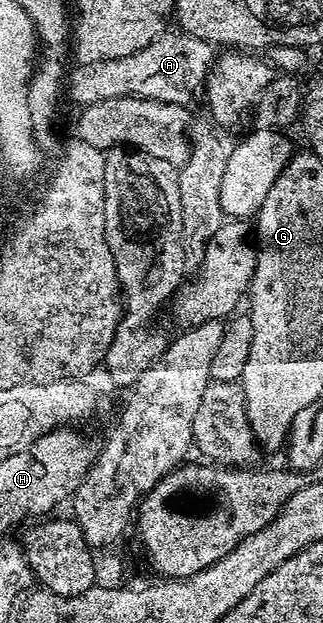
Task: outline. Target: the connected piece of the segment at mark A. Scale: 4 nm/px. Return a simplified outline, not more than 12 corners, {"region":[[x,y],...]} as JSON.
{"region":[[166,31],[123,59],[74,66],[84,107],[120,97],[192,106],[214,46]]}

